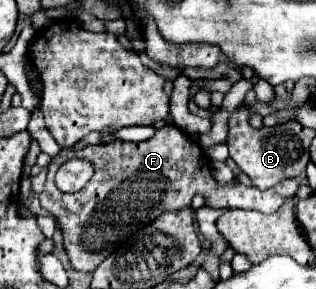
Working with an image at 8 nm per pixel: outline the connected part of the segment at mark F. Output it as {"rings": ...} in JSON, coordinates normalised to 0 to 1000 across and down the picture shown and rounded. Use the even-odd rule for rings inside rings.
{"rings":[[[519,433],[481,481],[449,495],[361,488],[348,502],[278,502],[266,516],[196,516],[152,578],[146,647],[127,702],[190,772],[203,862],[228,931],[291,945],[386,820],[418,820],[475,779],[519,730],[563,730],[601,709],[614,675],[646,675],[658,709],[703,723],[810,723],[823,737],[873,737],[905,682],[930,682],[949,633],[937,619],[823,661],[766,633],[696,640],[665,599],[665,557],[639,509],[614,495],[557,433]],[[228,543],[285,543],[304,578],[285,633],[247,668],[196,668],[171,640],[171,606],[196,564]]]}

